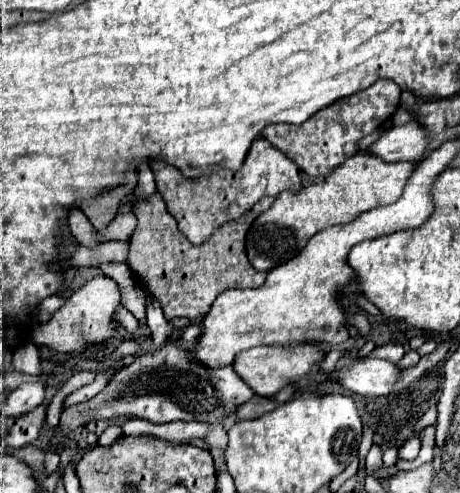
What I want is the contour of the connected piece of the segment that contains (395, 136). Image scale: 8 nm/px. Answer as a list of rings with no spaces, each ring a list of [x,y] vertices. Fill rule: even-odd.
[[[411,121],[385,131],[367,149],[367,153],[383,161],[415,161],[421,159],[425,147],[427,147],[427,133],[421,133],[421,129],[417,129],[417,125],[413,125]]]

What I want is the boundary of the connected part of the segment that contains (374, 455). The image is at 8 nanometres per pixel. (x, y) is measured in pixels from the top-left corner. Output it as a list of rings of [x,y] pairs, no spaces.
[[[373,444],[369,450],[366,459],[365,467],[368,472],[375,472],[382,465],[383,451],[378,444]]]

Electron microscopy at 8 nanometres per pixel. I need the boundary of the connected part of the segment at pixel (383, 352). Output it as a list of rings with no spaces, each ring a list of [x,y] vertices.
[[[387,343],[383,347],[377,347],[369,357],[379,357],[379,359],[387,359],[387,361],[393,361],[397,363],[401,357],[403,357],[403,347],[401,345],[393,345],[393,343]]]

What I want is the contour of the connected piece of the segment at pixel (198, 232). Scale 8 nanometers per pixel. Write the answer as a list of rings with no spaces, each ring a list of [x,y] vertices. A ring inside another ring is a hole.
[[[259,135],[253,141],[241,169],[237,171],[221,169],[191,179],[165,161],[151,159],[149,167],[155,175],[155,183],[159,193],[163,195],[167,211],[177,219],[177,225],[185,233],[185,237],[195,245],[203,243],[225,221],[233,221],[241,217],[241,213],[251,209],[251,205],[257,203],[263,195],[277,197],[285,189],[291,191],[301,189],[301,177],[297,165],[293,165],[293,161],[289,161],[279,149],[269,145],[269,141],[263,135]]]

